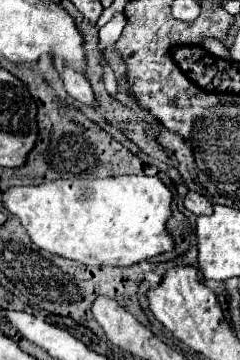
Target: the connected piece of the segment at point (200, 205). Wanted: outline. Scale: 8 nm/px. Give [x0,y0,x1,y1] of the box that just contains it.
[183,191,213,215]

